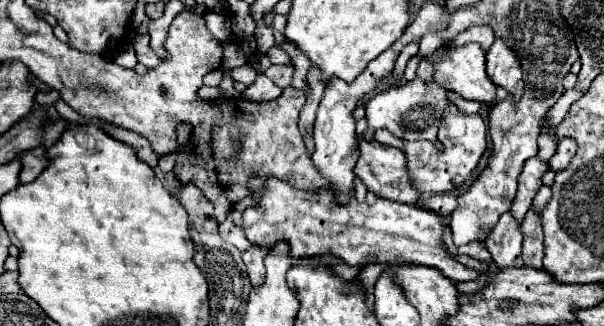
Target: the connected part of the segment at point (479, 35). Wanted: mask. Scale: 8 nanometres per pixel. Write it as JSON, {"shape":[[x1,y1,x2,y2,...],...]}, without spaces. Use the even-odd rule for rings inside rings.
{"shape":[[476,25,476,27,466,29,464,33,454,37,446,45,462,45,462,43,470,43,470,41,476,41,484,51,488,51,490,45,494,43,494,33,492,33,492,29,488,25]]}

